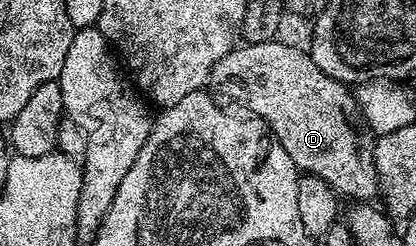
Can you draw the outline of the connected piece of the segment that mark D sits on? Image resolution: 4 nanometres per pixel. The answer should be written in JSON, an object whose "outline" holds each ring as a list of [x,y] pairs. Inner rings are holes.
{"outline":[[[280,41],[240,44],[229,54],[222,56],[222,60],[218,60],[208,77],[211,93],[245,106],[240,108],[249,115],[262,119],[272,129],[282,148],[286,148],[286,156],[294,160],[297,171],[326,180],[326,184],[330,184],[337,195],[346,194],[352,198],[350,200],[371,203],[380,192],[376,165],[372,163],[374,138],[360,127],[355,93],[345,83],[326,76],[326,72],[322,72],[322,68],[314,64],[307,49],[299,50],[288,42]]]}

